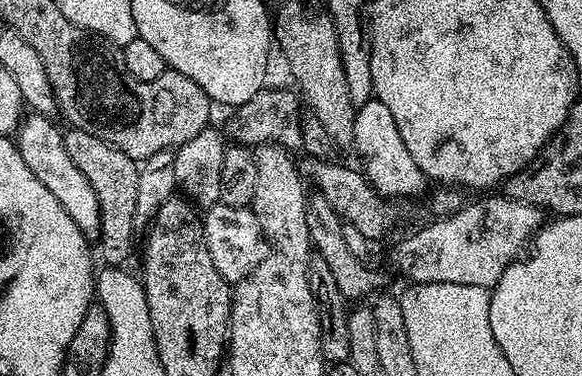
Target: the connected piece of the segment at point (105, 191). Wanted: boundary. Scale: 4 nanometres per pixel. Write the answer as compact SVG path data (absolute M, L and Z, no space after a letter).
M68 128L63 134L65 151L77 163L81 175L89 179L93 191L97 191L97 203L101 203L101 231L97 242L97 253L103 256L102 264L107 267L123 267L128 263L131 252L136 252L137 232L133 225L134 207L137 198L137 183L140 166L125 151L117 151L105 139L97 139L97 135L89 135L89 131Z

